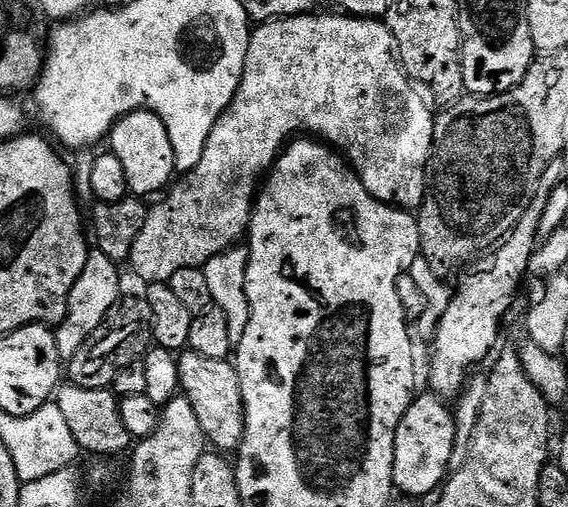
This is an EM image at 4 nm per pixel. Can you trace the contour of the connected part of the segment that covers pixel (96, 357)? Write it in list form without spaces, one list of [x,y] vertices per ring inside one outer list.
[[[141,295],[120,299],[103,321],[88,334],[75,356],[68,360],[69,383],[88,390],[109,389],[118,371],[145,353],[152,340],[151,322],[150,303]]]

